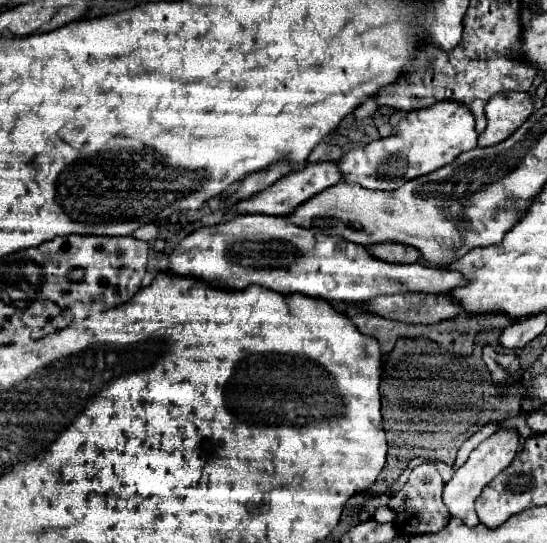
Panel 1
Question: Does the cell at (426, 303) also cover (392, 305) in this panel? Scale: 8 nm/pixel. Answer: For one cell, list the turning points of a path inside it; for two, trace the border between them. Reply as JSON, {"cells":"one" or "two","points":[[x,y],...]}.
{"cells":"one","points":[[409,305]]}

